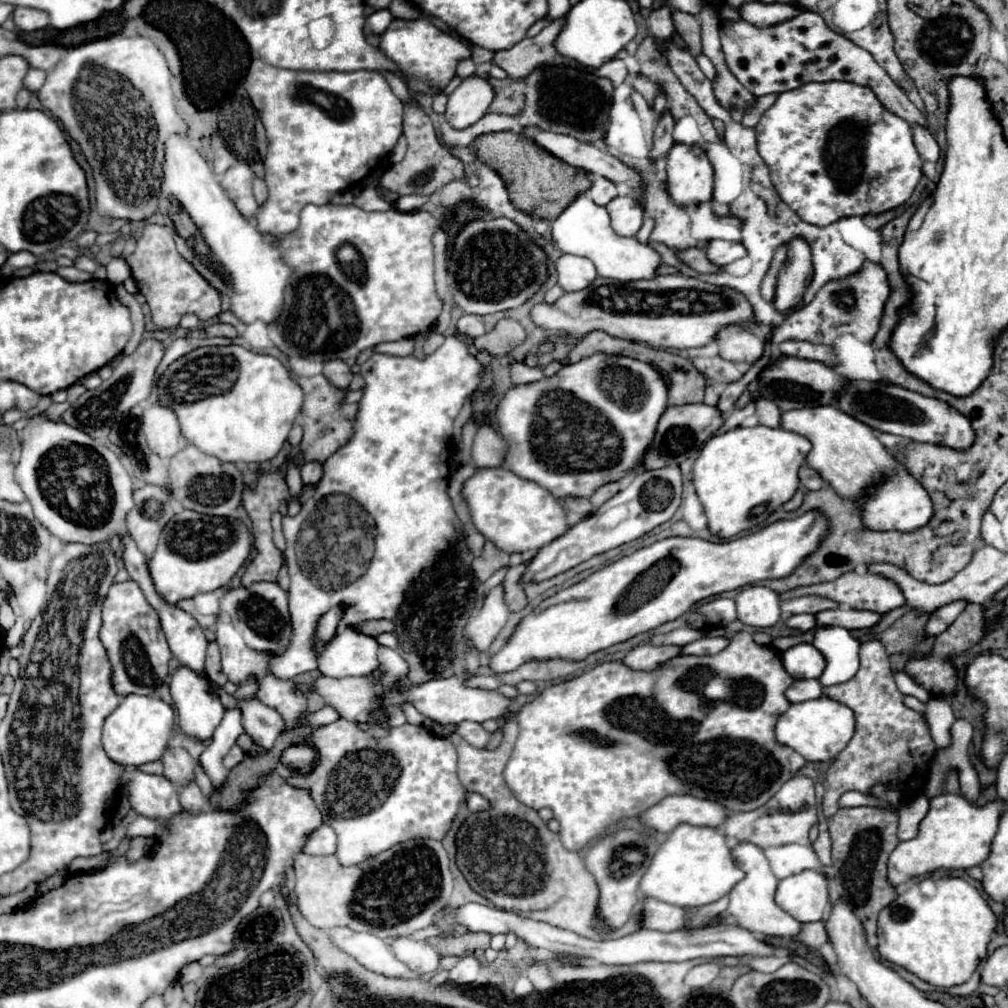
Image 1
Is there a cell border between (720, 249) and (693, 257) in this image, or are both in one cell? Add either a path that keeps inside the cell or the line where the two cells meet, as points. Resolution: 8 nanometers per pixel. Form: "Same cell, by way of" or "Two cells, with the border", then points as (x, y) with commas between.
Two cells, with the border (704, 247), (706, 259), (709, 260), (711, 264), (714, 264), (714, 267), (720, 267), (721, 269)

